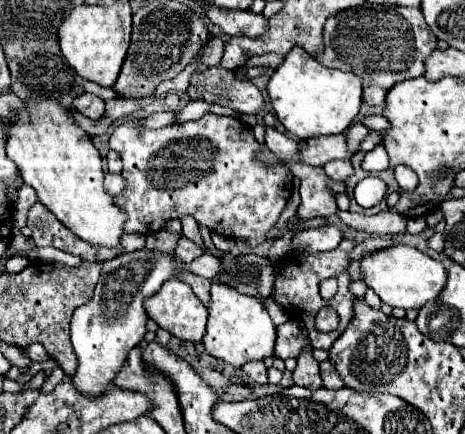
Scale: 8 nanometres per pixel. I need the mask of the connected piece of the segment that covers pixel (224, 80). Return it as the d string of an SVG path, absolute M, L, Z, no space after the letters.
M220 66L210 68L210 70L198 74L196 78L192 78L190 86L188 86L188 96L192 100L202 98L202 100L212 102L212 104L228 106L228 108L232 108L232 110L236 110L240 114L258 114L264 108L264 96L250 80L238 80L230 70L222 70Z

